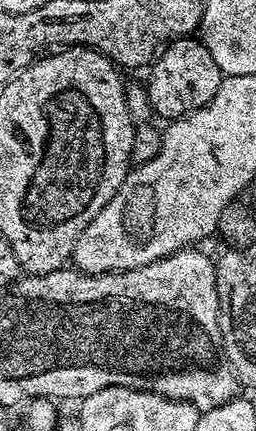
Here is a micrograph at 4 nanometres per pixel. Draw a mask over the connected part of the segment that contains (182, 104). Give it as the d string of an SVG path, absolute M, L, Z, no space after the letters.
M198 38L174 40L158 53L153 64L149 65L150 81L146 84L146 92L150 95L149 107L166 118L189 116L198 108L203 108L216 94L223 82L220 66L208 54L205 44Z

